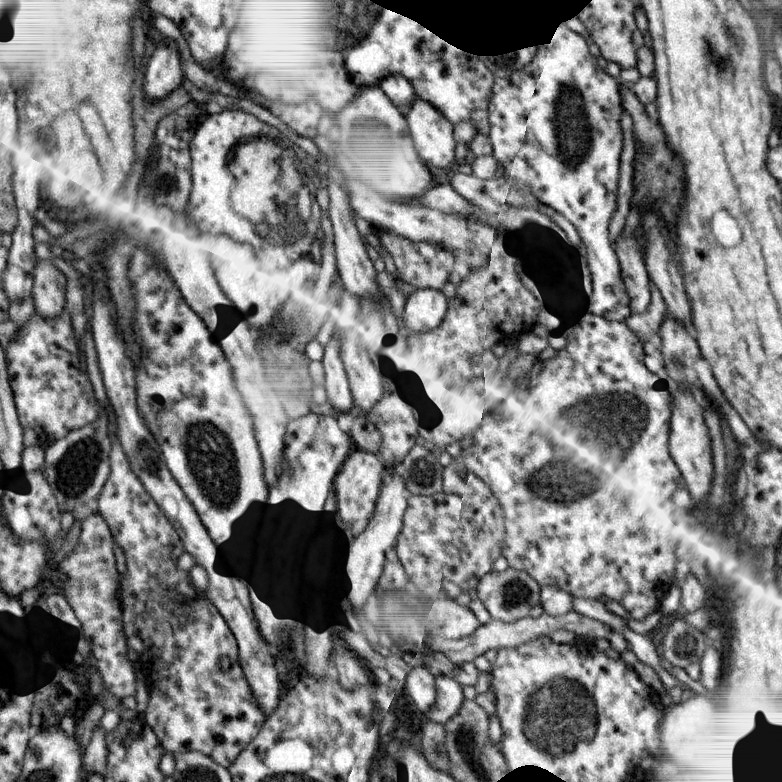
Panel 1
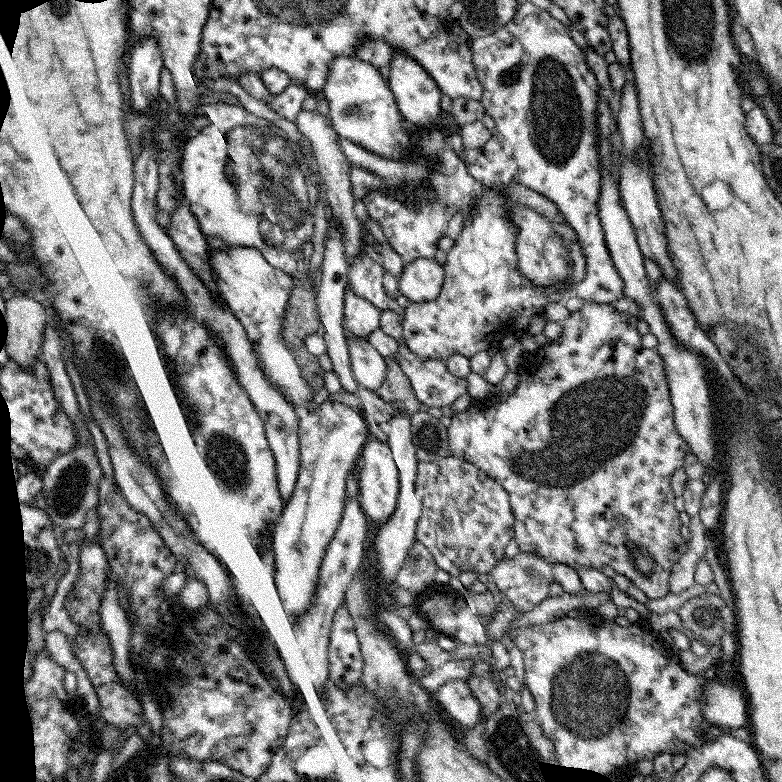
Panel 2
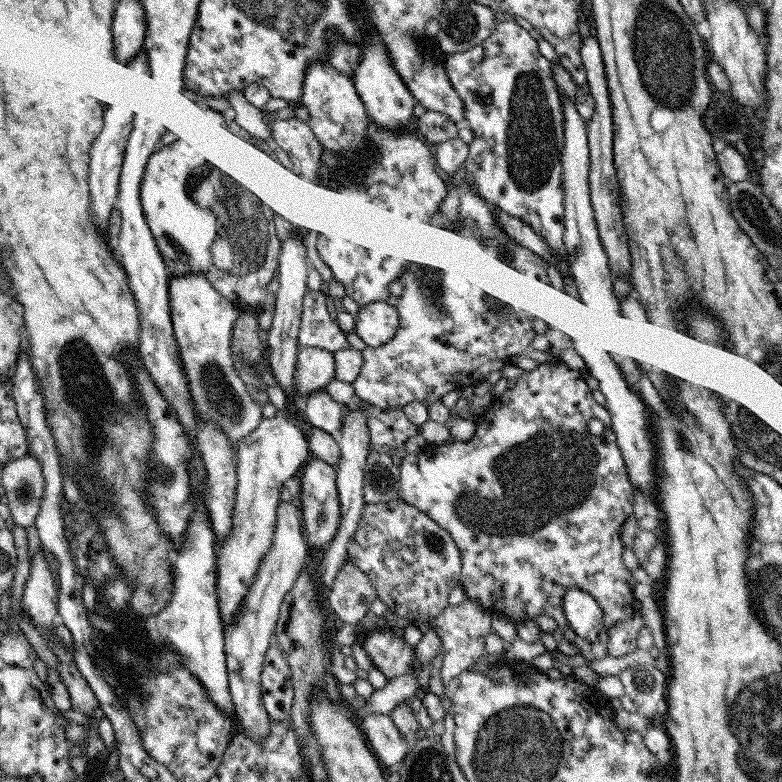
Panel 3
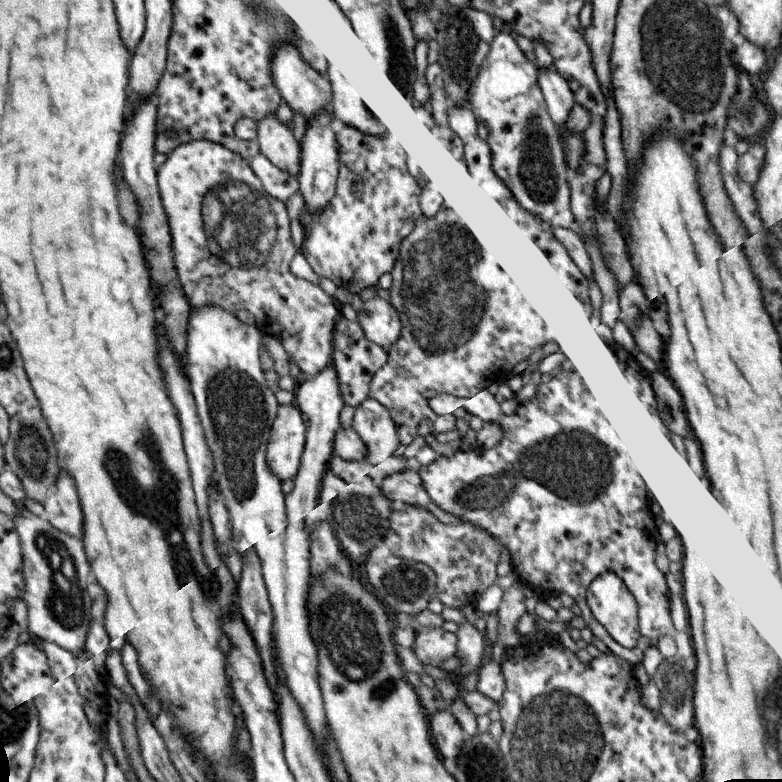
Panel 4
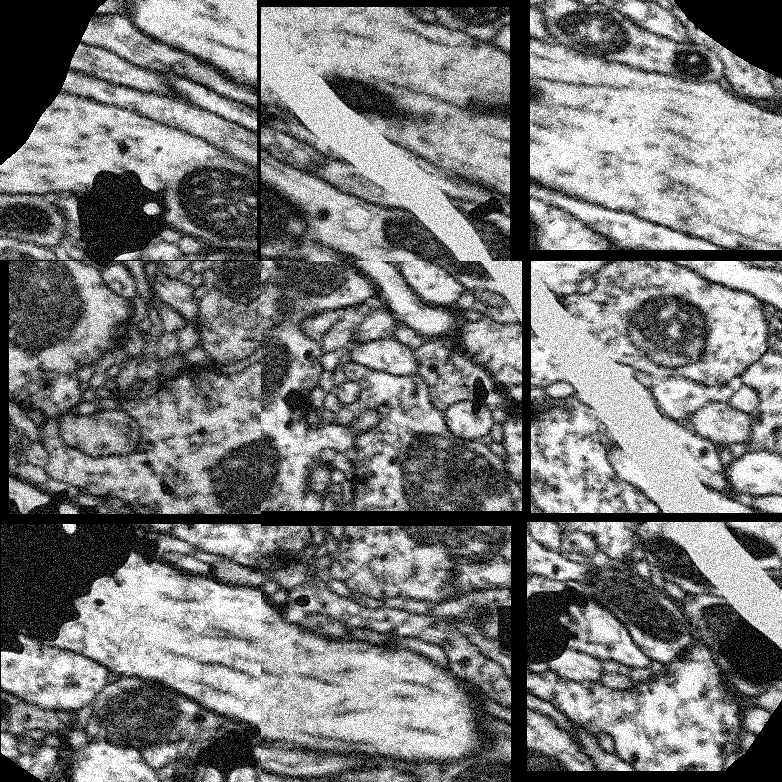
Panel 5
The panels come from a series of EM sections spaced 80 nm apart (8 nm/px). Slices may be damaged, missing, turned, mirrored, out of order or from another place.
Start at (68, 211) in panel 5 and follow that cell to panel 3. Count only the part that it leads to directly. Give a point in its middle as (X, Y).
(387, 741)

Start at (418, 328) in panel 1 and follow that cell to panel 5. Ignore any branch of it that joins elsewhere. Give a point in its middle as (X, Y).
(468, 420)

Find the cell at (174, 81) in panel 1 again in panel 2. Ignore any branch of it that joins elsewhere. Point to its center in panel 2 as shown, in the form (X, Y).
(146, 64)

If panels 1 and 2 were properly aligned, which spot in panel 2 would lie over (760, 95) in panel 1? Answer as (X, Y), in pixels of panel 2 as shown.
(736, 64)

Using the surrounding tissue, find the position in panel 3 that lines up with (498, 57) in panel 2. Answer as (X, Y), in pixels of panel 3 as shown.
(478, 75)

